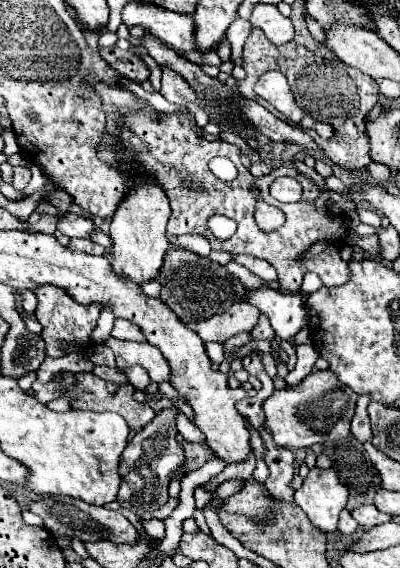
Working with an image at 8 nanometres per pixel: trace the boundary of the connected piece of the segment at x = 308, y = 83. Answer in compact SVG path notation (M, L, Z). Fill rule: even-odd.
M252 28L250 36L246 38L244 70L248 76L244 80L238 80L240 96L260 102L262 98L254 92L254 84L258 82L258 78L264 72L280 70L286 76L286 80L296 96L298 106L304 112L308 112L314 120L334 126L336 134L330 140L320 138L314 130L306 130L332 164L340 166L342 170L354 172L354 170L364 170L372 162L368 156L370 148L368 148L364 122L366 122L366 114L378 102L378 84L370 76L360 74L356 68L350 68L336 58L322 58L322 56L310 52L306 46L300 46L296 42L288 42L286 46L270 44L260 28Z

